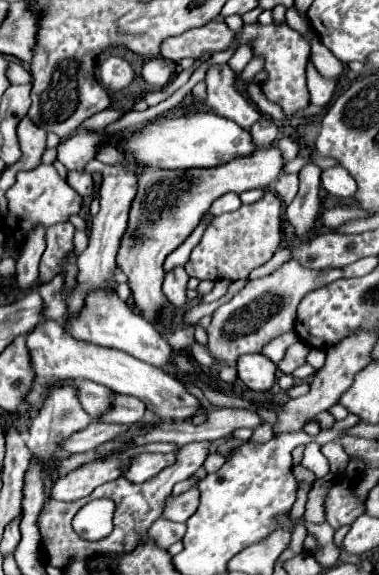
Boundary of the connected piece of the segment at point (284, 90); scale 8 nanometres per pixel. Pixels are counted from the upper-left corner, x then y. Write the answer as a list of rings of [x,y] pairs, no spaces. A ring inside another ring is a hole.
[[[286,23],[284,25],[244,25],[240,43],[252,41],[254,53],[262,55],[266,59],[264,69],[268,71],[268,81],[262,85],[262,93],[268,101],[276,103],[282,107],[282,113],[286,117],[296,115],[298,111],[306,109],[310,105],[310,93],[306,87],[306,63],[310,57],[310,43],[290,29]]]

